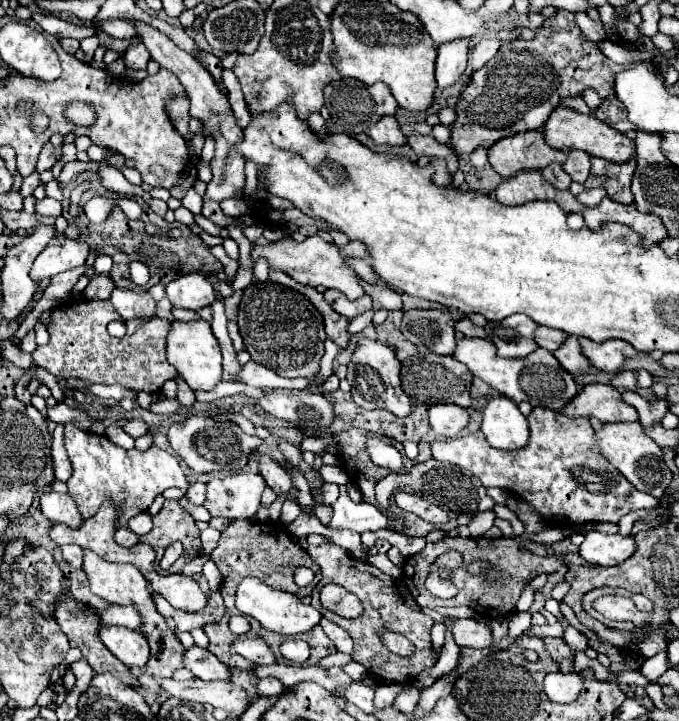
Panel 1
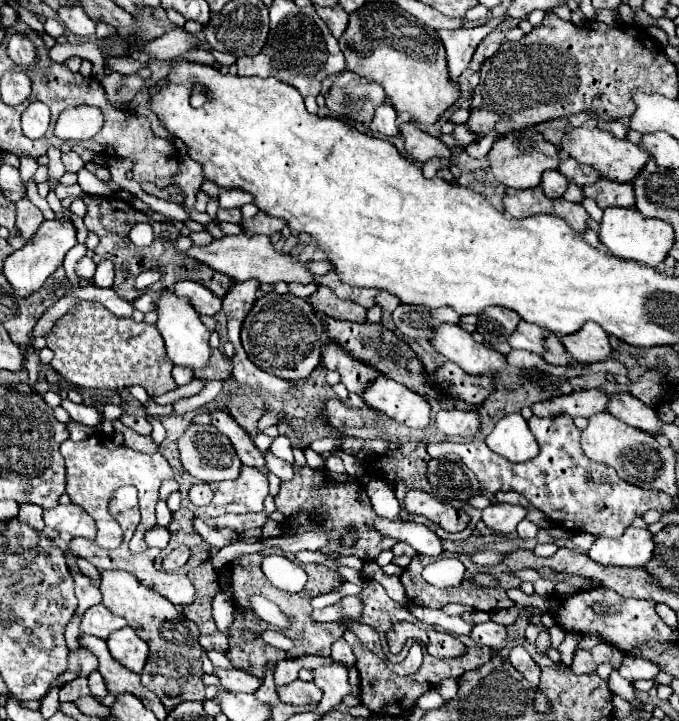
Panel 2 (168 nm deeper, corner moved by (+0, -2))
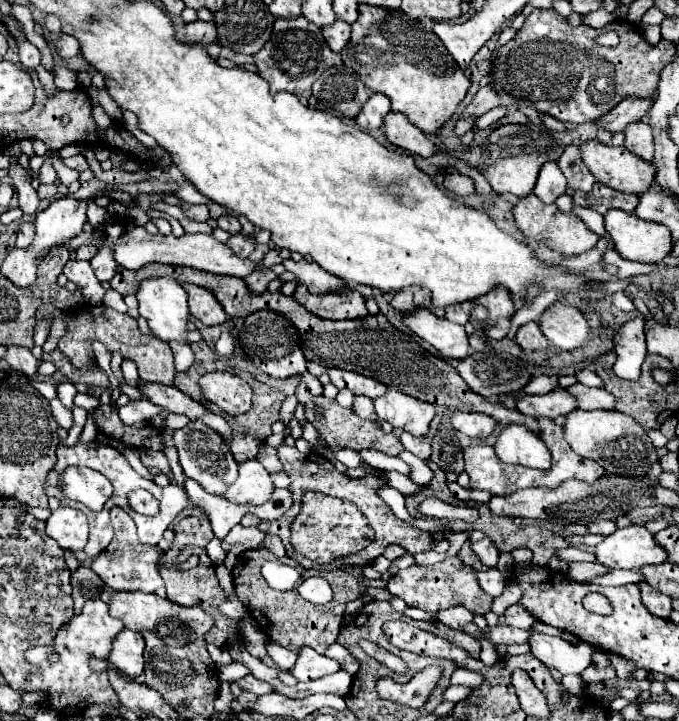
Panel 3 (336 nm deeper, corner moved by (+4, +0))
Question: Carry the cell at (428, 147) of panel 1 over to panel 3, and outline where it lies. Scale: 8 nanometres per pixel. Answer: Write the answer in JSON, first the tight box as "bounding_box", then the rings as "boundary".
{"bounding_box":[384,112,434,158],"boundary":[[[400,112],[386,114],[384,132],[386,132],[388,140],[398,148],[404,148],[404,150],[418,154],[422,158],[434,156],[434,142],[430,140],[430,136],[422,134],[422,130],[412,126],[410,120]]]}

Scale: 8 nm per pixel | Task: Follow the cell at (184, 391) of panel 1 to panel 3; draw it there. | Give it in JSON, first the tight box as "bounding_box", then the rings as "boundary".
{"bounding_box":[170,342,194,372],"boundary":[[[170,342],[170,348],[174,352],[174,364],[176,364],[176,370],[178,372],[186,372],[192,362],[194,362],[194,354],[190,350],[188,344],[182,344],[182,342]]]}

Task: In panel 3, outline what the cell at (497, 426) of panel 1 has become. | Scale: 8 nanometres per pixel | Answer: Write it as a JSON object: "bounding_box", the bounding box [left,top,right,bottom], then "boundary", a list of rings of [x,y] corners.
{"bounding_box":[494,424,550,468],"boundary":[[[508,424],[496,438],[494,450],[506,464],[522,464],[528,468],[550,468],[550,452],[538,434],[528,432],[526,426]]]}

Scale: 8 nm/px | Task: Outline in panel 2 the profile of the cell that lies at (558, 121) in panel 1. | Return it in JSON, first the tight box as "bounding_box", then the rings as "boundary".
{"bounding_box":[560,128,650,182],"boundary":[[[574,128],[568,132],[566,138],[562,138],[560,150],[564,150],[568,156],[572,156],[580,164],[590,164],[600,176],[614,180],[614,182],[634,182],[638,172],[644,168],[644,164],[650,160],[648,152],[644,152],[640,146],[630,144],[626,138],[618,140],[610,132],[604,132],[600,128]]]}

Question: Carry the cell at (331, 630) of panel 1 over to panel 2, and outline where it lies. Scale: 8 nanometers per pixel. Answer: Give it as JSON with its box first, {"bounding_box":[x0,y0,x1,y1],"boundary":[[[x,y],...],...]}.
{"bounding_box":[330,638,356,666],"boundary":[[[344,638],[336,640],[336,644],[332,644],[332,654],[330,658],[338,664],[346,664],[346,666],[354,666],[356,664],[356,656],[352,652],[352,648],[346,644]]]}

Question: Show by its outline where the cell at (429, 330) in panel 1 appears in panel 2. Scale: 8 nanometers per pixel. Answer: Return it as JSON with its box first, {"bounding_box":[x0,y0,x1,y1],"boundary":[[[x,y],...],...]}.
{"bounding_box":[394,304,460,338],"boundary":[[[400,304],[394,312],[394,324],[396,328],[410,336],[410,338],[430,338],[432,336],[432,328],[436,324],[458,324],[460,316],[456,312],[452,312],[452,308],[420,308],[420,306],[410,306],[410,304]]]}

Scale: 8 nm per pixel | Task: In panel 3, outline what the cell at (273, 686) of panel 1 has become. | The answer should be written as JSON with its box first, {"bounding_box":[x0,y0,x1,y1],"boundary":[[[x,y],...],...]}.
{"bounding_box":[266,642,298,670],"boundary":[[[266,642],[266,648],[268,648],[268,654],[270,658],[276,662],[278,670],[292,670],[292,666],[296,664],[296,658],[298,654],[292,652],[292,650],[286,650],[274,642]]]}

